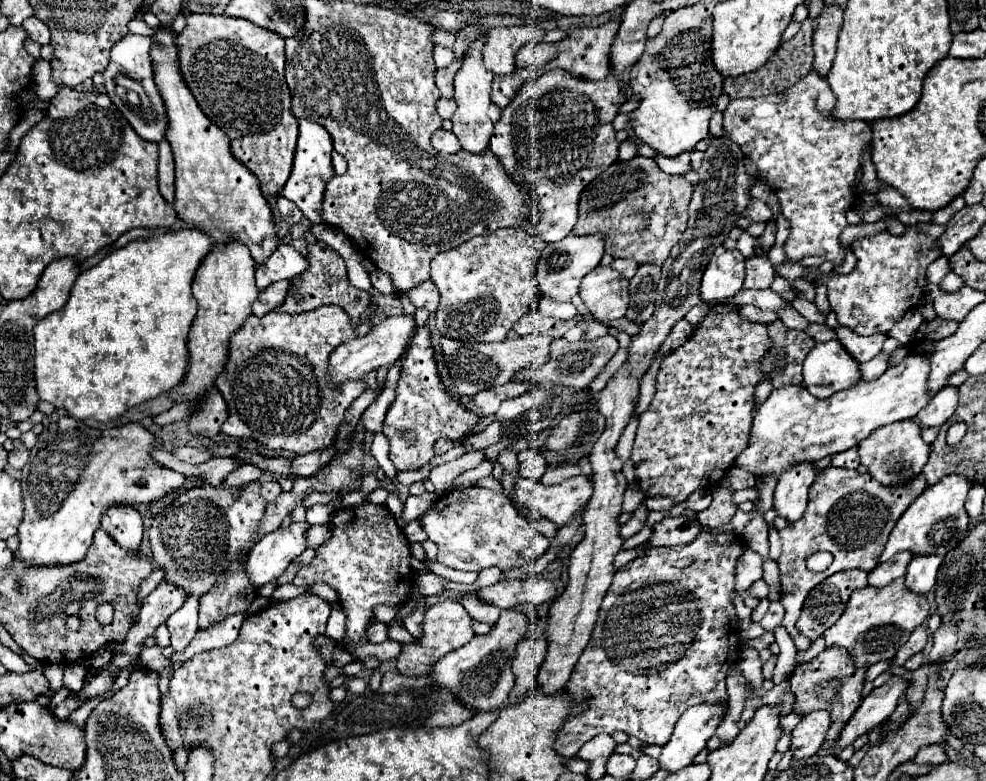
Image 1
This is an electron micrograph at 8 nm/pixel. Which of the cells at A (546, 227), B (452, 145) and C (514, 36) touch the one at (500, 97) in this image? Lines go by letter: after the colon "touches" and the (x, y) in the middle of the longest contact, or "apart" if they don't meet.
A: touches (519, 89)
B: apart
C: touches (505, 74)

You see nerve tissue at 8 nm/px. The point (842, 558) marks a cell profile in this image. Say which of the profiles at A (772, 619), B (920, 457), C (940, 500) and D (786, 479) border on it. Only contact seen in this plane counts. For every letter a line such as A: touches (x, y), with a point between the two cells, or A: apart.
A: touches (784, 611)
B: touches (891, 485)
C: touches (897, 522)
D: touches (807, 499)

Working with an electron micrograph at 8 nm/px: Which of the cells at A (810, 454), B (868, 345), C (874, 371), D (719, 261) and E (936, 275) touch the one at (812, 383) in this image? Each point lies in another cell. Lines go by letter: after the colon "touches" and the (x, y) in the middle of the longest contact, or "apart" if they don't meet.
A: touches (832, 394)
B: touches (847, 351)
C: touches (859, 372)
D: apart
E: apart

